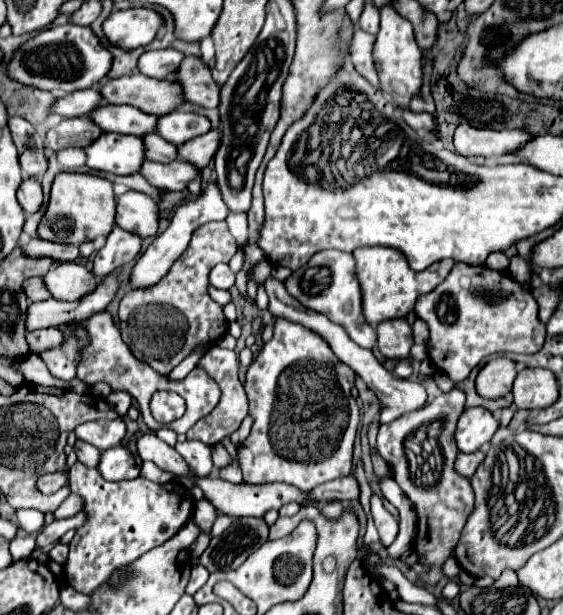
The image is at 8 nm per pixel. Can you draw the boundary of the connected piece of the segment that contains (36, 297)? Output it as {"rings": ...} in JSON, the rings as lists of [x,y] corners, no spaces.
{"rings":[[[28,278],[22,288],[24,288],[26,296],[28,296],[28,302],[40,302],[40,300],[48,300],[50,298],[50,294],[44,288],[44,282],[40,278]]]}

